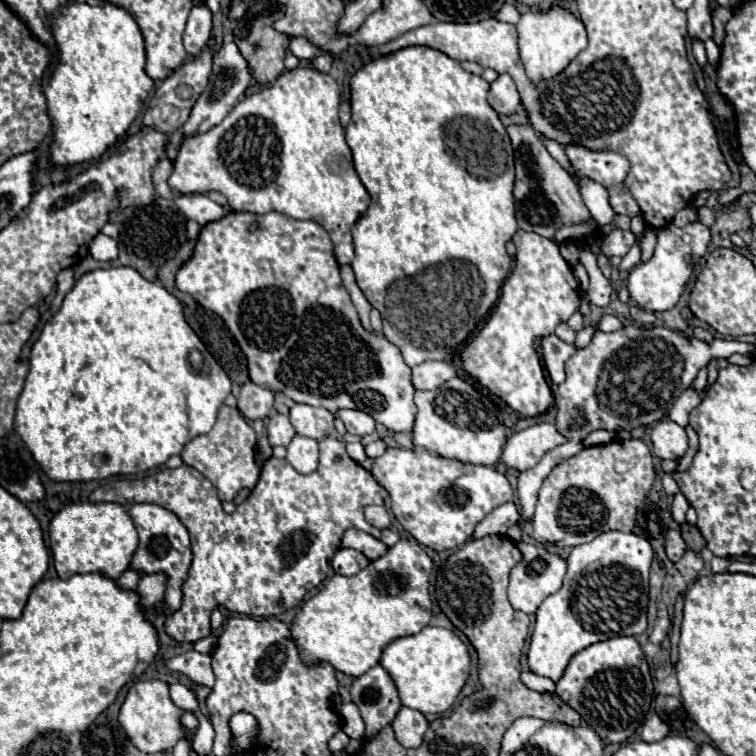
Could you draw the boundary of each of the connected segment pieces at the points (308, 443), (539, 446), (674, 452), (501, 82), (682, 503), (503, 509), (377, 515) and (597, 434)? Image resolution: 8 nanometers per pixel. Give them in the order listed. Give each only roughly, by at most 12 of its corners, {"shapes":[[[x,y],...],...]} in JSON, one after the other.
{"shapes":[[[295,435],[287,461],[299,473],[313,473],[319,465],[317,441]],[[551,423],[513,433],[501,461],[527,471],[567,443]],[[671,419],[651,427],[659,459],[681,459],[685,429]],[[499,75],[491,83],[489,105],[497,115],[521,109],[515,81]],[[683,493],[673,497],[673,519],[679,525],[685,523],[685,513],[689,509]],[[505,503],[477,523],[473,539],[503,535],[519,519],[515,503]],[[381,505],[365,507],[365,519],[377,529],[391,525],[387,509]],[[597,429],[583,439],[585,447],[613,441],[615,433]]]}

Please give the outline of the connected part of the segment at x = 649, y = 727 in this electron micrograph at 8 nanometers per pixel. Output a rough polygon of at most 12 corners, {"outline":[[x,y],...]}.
{"outline":[[651,715],[641,731],[647,743],[667,737],[669,727]]}

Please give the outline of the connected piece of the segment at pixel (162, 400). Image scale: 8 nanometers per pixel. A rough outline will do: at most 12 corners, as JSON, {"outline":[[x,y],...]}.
{"outline":[[133,267],[75,281],[14,432],[53,481],[133,475],[231,379]]}

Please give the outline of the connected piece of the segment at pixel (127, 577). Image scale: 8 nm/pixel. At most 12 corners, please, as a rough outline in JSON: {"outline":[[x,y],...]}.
{"outline":[[127,569],[117,585],[125,591],[135,591],[139,573]]}

